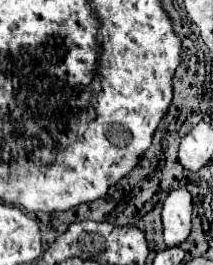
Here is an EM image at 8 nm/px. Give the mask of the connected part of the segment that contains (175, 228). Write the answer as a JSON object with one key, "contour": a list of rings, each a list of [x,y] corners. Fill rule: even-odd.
{"contour":[[[172,190],[164,200],[162,224],[166,246],[180,246],[190,234],[192,194],[188,190]]]}

